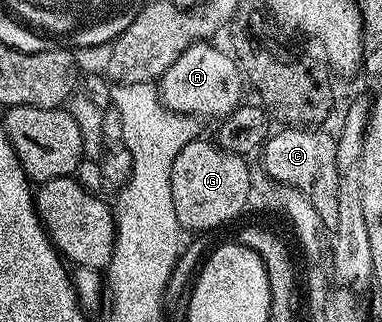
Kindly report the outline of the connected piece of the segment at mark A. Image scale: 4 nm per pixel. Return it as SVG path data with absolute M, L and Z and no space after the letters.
M209 41L191 44L160 77L160 97L175 113L222 119L242 104L241 87L245 85L242 69L232 54L211 44Z

